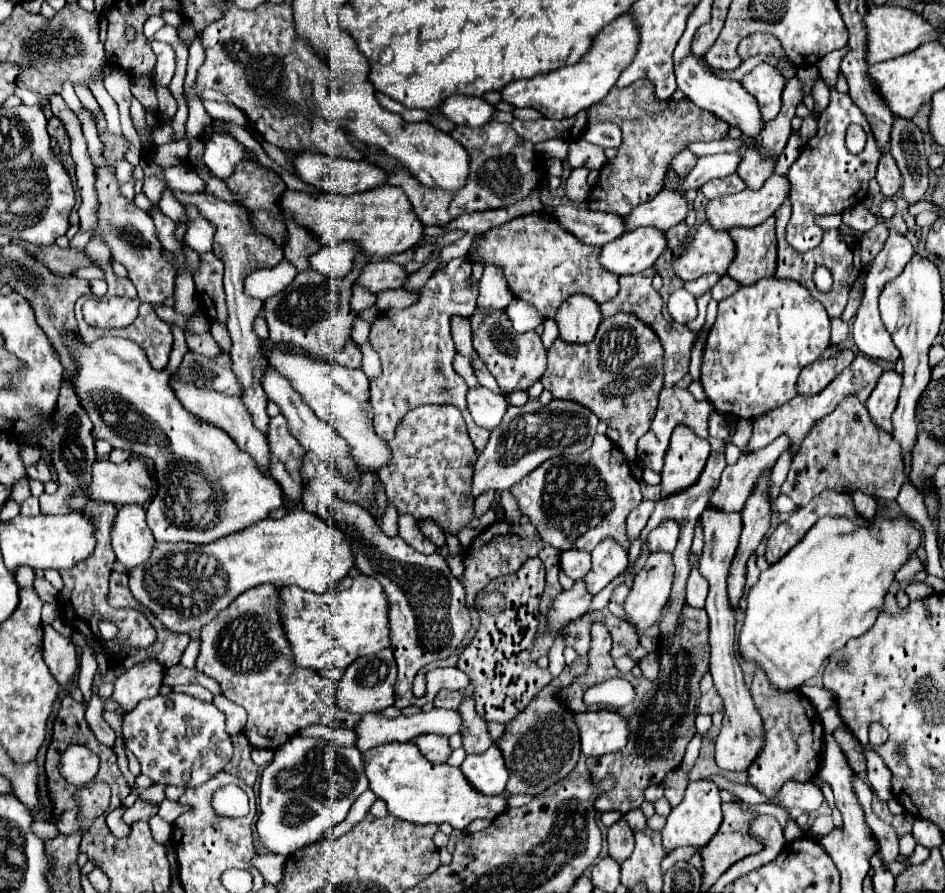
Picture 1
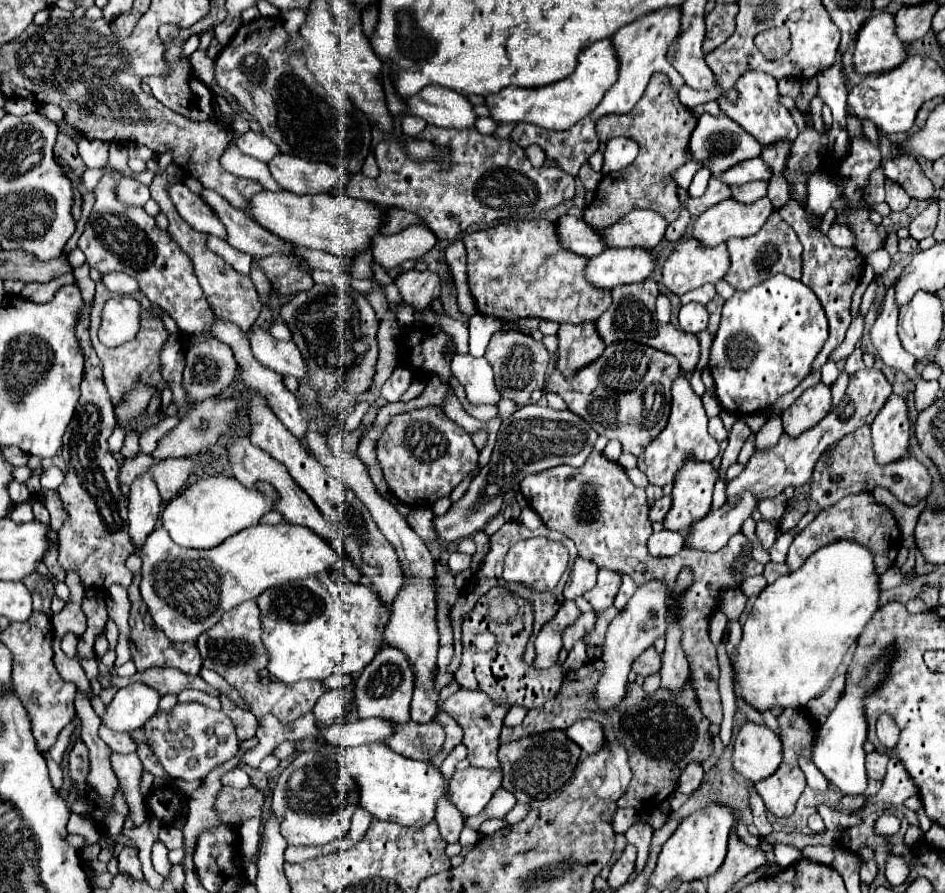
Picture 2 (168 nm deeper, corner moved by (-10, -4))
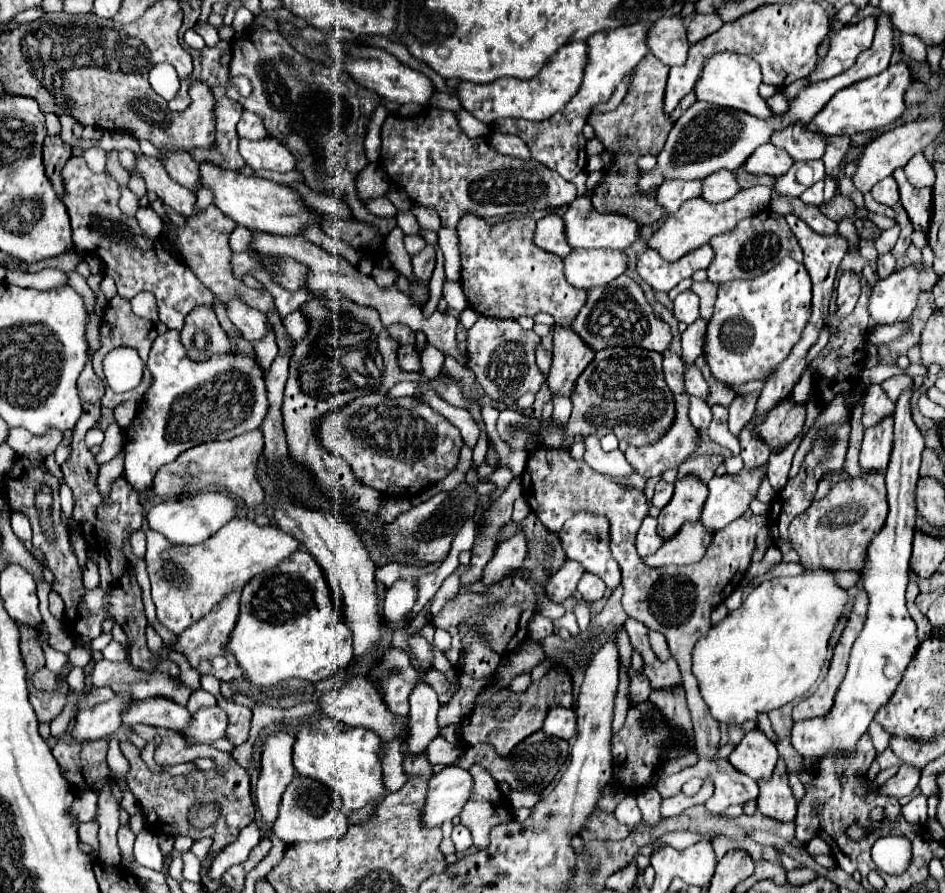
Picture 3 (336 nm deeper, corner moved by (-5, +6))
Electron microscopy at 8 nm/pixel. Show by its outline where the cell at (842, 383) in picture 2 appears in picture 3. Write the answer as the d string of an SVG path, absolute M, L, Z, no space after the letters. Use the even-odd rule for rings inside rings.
M800 433L796 437L796 441L784 449L784 453L772 453L772 455L770 455L770 461L768 461L768 481L772 483L774 491L782 491L782 489L786 487L790 463L792 463L793 456L802 438L803 434Z

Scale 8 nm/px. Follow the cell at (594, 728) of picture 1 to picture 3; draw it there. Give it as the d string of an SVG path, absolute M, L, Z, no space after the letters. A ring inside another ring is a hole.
M554 707L548 711L542 731L548 737L558 737L558 739L572 739L576 735L576 711L566 709L566 707Z

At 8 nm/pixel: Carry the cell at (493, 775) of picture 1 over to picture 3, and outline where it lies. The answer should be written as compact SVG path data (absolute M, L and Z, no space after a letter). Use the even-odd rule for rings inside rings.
M456 765L432 773L428 779L426 803L420 813L422 827L432 829L454 819L462 811L466 797L470 797L470 785L474 785L470 773Z

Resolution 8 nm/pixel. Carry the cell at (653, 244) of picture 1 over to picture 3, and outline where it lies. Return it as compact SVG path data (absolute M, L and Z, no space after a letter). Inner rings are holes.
M574 249L564 259L564 277L576 289L602 287L626 271L624 251Z

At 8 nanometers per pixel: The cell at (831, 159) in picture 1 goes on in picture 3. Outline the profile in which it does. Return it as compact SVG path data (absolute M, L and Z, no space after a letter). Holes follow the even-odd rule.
M820 180L812 185L812 187L808 187L802 195L800 195L800 199L804 201L804 203L808 203L808 205L820 205L823 202L823 192L824 192L824 180Z

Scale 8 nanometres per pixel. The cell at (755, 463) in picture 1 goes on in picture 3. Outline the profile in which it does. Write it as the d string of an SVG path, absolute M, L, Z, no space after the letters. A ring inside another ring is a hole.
M696 521L696 525L684 525L684 529L682 529L682 533L678 533L678 537L664 541L664 545L654 555L644 557L642 561L650 569L666 567L666 565L696 563L704 557L710 537L712 537L712 533L706 533L706 529L702 529L700 521Z

